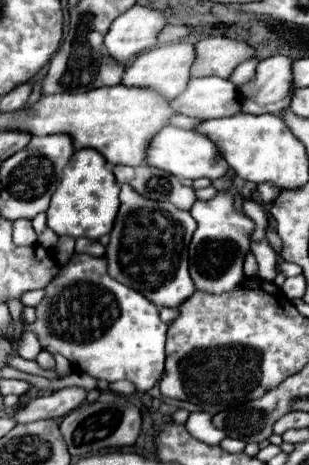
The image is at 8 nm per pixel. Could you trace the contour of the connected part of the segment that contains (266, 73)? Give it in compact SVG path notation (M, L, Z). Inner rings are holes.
M270 56L260 60L256 76L238 86L240 112L278 114L290 104L292 90L292 60L288 56Z

